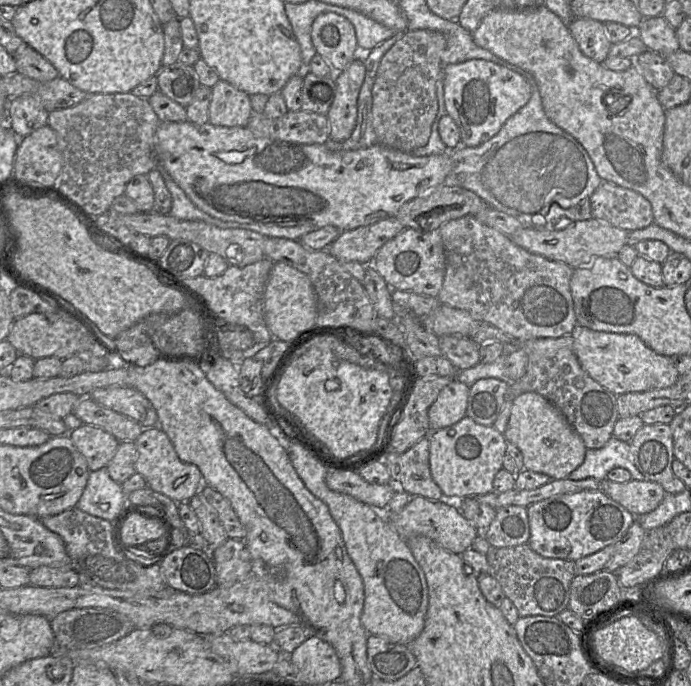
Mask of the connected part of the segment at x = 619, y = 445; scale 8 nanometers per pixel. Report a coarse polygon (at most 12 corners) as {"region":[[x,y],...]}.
{"region":[[612,437],[587,449],[568,478],[604,481],[615,468],[646,480],[632,461],[629,443]]}

